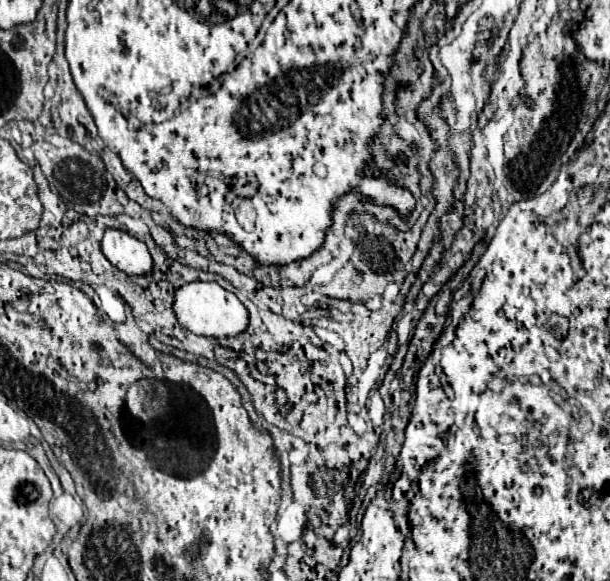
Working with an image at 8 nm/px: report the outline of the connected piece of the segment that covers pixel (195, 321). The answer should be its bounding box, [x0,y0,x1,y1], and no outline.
[173,282,247,338]

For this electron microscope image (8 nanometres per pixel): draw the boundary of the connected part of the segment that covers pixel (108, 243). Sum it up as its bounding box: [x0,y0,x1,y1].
[101,228,153,276]

